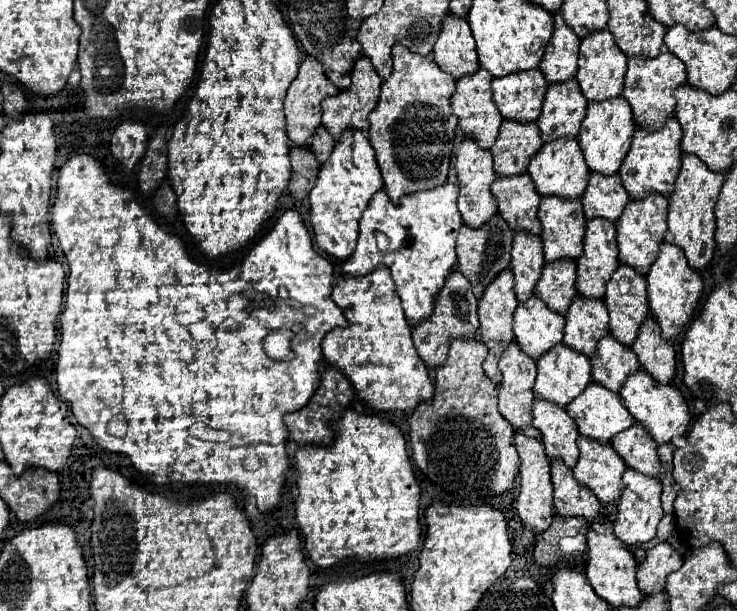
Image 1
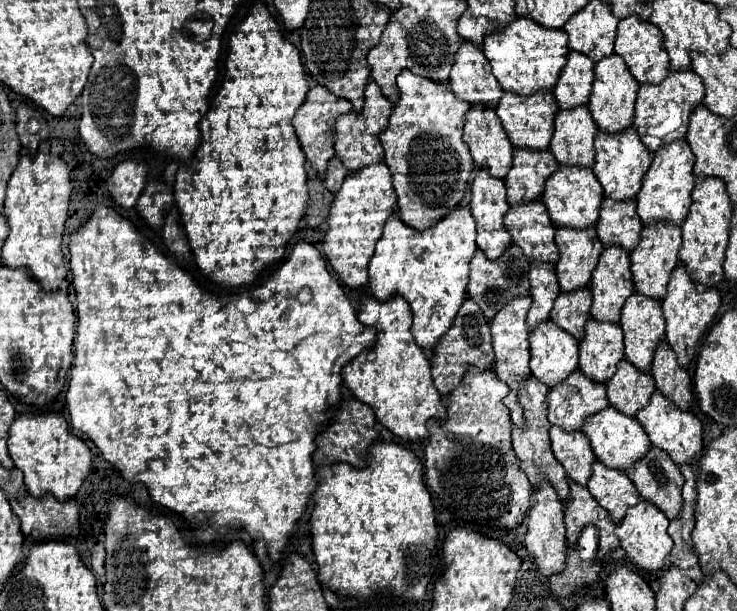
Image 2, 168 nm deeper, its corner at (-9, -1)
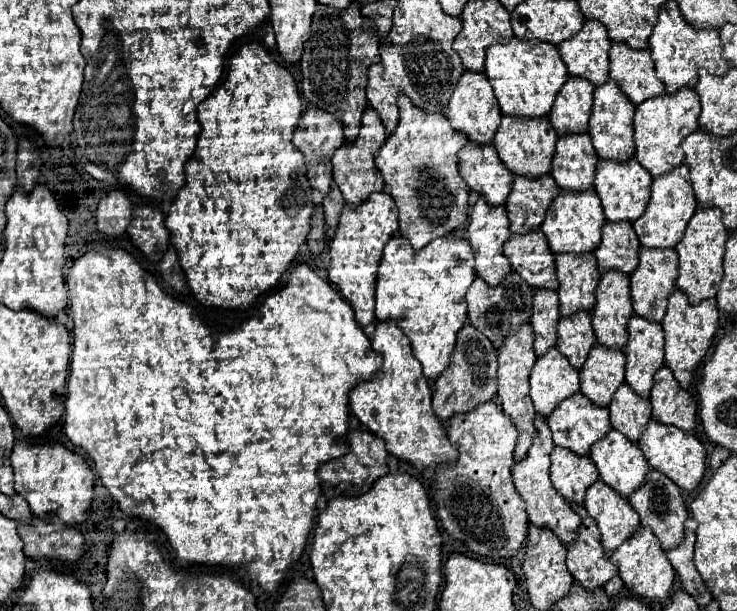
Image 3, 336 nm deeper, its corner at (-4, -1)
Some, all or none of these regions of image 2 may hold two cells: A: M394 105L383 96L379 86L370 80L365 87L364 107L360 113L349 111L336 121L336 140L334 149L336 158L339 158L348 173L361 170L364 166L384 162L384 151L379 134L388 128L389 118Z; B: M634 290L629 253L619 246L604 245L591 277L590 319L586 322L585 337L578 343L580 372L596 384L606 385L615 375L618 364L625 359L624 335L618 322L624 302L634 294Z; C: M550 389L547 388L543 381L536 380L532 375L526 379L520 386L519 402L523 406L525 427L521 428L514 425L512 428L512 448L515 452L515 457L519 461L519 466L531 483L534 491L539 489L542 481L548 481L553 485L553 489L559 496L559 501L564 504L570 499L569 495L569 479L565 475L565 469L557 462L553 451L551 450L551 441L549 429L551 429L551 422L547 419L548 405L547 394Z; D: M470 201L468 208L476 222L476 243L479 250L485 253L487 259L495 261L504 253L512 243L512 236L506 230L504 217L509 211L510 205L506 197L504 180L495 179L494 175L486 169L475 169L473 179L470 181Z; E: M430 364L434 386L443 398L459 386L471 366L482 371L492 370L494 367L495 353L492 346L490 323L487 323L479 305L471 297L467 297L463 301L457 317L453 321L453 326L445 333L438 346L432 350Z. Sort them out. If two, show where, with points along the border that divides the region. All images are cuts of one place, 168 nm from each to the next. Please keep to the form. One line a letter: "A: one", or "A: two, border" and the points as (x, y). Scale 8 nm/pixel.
A: one
B: two, border (590, 317), (592, 316), (598, 321), (617, 323)
C: one
D: one
E: one

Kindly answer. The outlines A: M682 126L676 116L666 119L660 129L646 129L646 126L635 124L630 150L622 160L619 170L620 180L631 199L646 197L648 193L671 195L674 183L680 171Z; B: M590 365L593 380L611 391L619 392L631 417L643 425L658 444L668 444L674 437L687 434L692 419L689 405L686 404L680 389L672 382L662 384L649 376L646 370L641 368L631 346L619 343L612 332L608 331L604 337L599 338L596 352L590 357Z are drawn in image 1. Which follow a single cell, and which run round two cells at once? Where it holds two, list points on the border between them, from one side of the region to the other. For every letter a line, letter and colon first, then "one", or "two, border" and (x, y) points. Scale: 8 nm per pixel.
A: one
B: two, border (641, 368), (632, 372), (623, 381), (619, 392)

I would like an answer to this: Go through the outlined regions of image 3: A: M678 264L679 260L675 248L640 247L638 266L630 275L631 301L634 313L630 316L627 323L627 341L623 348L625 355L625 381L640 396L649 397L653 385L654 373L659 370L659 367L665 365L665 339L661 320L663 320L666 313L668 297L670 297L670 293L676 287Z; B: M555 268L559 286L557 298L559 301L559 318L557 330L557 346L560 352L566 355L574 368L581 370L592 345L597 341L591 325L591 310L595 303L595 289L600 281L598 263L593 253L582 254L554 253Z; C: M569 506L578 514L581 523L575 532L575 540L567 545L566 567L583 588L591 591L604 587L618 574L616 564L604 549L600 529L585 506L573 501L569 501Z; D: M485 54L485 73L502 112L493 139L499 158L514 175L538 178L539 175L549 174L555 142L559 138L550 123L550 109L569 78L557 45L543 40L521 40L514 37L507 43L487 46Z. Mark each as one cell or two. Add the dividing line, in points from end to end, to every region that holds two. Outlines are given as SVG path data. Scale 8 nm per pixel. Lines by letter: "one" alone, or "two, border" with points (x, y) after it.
A: two, border (634, 313), (649, 317), (660, 323)
B: two, border (590, 311), (579, 309), (567, 316), (561, 316)
C: one
D: two, border (502, 115), (525, 116), (548, 115)

